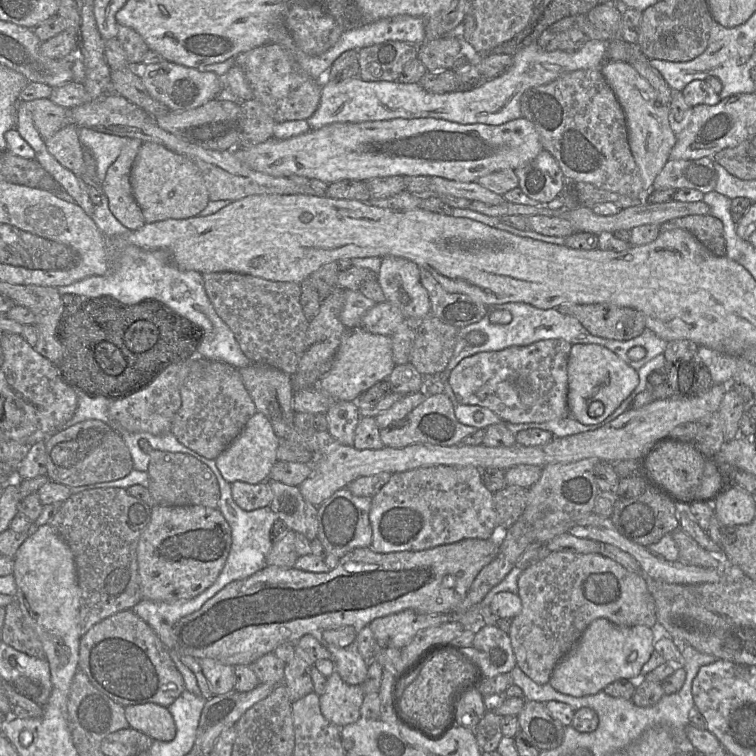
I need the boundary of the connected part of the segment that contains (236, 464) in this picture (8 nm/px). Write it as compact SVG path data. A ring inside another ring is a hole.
M256 412L245 424L235 440L215 459L217 468L224 479L258 484L269 480L270 472L278 461L277 449L280 439L274 433L272 425L261 413Z

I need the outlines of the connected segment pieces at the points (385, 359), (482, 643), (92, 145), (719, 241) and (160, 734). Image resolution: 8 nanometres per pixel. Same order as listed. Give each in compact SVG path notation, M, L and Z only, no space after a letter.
M345 327L331 367L319 380L318 388L334 400L357 403L363 392L387 379L394 366L391 337L373 334L360 327Z
M484 625L475 633L472 647L477 651L477 661L484 678L495 677L499 674L509 674L516 666L516 658L509 635L494 625Z
M78 127L77 131L84 150L89 151L96 161L96 174L101 184L109 166L119 156L130 137L112 135L87 127Z
M688 215L662 223L659 231L684 229L691 232L716 256L726 255L724 226L720 219L707 215Z
M155 703L125 707L129 726L153 740L170 742L176 736L176 725L169 709Z

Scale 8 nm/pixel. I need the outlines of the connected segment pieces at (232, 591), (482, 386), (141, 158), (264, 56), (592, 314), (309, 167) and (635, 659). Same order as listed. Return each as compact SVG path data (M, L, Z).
M464 539L459 542L436 546L420 551L399 551L390 553L377 553L371 547L356 548L339 559L337 566L326 573L315 573L299 570L295 567L278 567L266 565L253 575L235 580L224 586L213 597L208 599L203 606L197 611L178 620L172 629L172 639L174 640L174 650L179 655L190 655L195 659L212 658L223 664L235 665L251 665L254 661L263 655L274 652L281 644L297 643L304 635L314 636L333 656L335 671L340 675L342 680L350 685L361 685L367 676L368 661L364 659L358 652L358 637L352 641L347 647L339 648L328 643L324 638L324 632L331 629L337 629L344 626L352 626L357 632L369 625L374 619L401 612L406 609L414 610L422 614L455 614L456 607L465 599L470 586L483 567L488 565L496 557L498 546L489 539Z
M546 339L528 346L477 353L462 359L449 374L448 382L460 404L488 408L504 423L561 419L570 415L567 366L571 347L563 339Z
M154 142L141 145L132 164L130 184L145 223L197 216L210 201L198 167L188 158Z
M276 43L254 48L238 54L235 66L240 67L252 89L253 99L266 107L266 112L276 123L292 120L307 120L317 110L321 98L321 85L296 69L289 51Z
M561 304L557 310L576 318L591 335L604 339L628 341L646 328L641 312L613 304Z
M524 116L510 120L506 123L500 125L487 125L484 123L473 123L473 124L460 124L453 121L447 121L444 119L437 119L432 117L426 118L414 118L414 119L404 119L404 118L396 118L391 120L381 120L381 121L367 121L360 123L333 123L330 125L326 125L317 130L309 130L306 133L284 139L279 140L275 138L270 138L267 141L254 145L252 147L242 149L242 148L234 148L238 151L238 158L240 158L243 162L245 162L250 168L274 176L274 177L290 177L292 175L304 176L309 179L318 179L327 184L337 182L344 179L349 180L357 180L357 181L367 181L371 178L375 177L385 177L385 176L437 176L446 178L449 180L459 181L459 182L474 182L479 177L485 176L492 172L503 170L503 169L512 169L515 170L529 161L534 159L539 152L543 149L539 134L534 126L534 124L525 118Z
M605 618L592 621L571 650L554 667L549 684L573 697L595 695L620 679L638 681L641 670L654 650L659 634L647 626L618 626Z

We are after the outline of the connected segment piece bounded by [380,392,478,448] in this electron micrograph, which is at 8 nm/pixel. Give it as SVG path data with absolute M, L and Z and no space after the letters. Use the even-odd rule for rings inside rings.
M443 392L436 395L427 395L424 402L414 408L402 420L380 429L380 439L384 446L392 448L405 448L412 444L433 444L440 446L455 446L478 429L460 423L454 412L453 404Z

